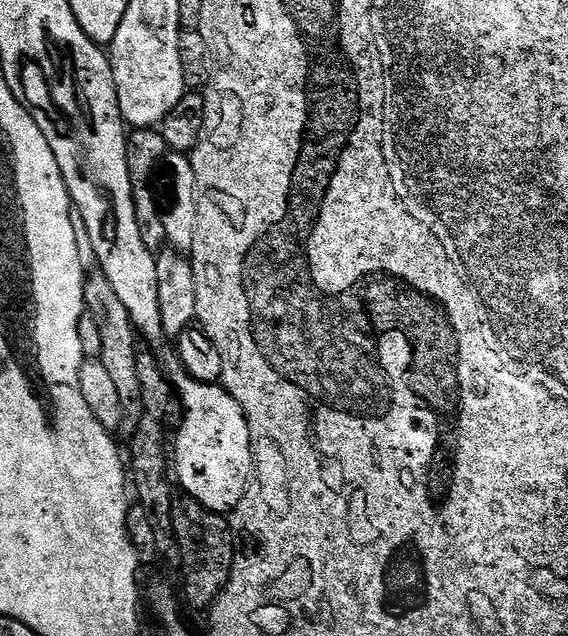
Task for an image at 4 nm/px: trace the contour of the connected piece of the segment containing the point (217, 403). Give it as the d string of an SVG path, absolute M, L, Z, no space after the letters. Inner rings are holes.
M175 351L162 356L164 375L168 377L173 389L178 393L178 400L184 403L184 421L180 424L180 433L176 436L176 456L174 452L174 476L185 493L193 496L202 506L211 512L221 514L231 513L233 508L242 502L244 491L248 488L252 478L252 443L250 430L244 411L234 402L226 389L219 383L203 384L196 380L184 368L179 355Z

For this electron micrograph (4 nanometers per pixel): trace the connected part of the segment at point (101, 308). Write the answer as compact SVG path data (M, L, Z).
M96 270L84 281L84 307L87 319L96 323L96 336L100 339L98 359L106 366L110 379L118 390L118 402L122 402L122 422L119 431L125 434L135 432L142 418L142 386L138 386L138 368L136 354L138 351L138 333L130 322L130 314L126 314L126 306L122 306L118 294L114 294L114 286L110 286L104 273Z

